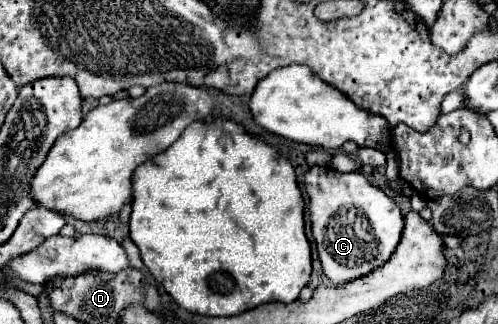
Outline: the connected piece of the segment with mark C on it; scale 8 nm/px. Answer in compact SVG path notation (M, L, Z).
M312 166L304 174L304 188L310 198L308 208L318 258L322 262L324 274L334 284L360 278L390 258L394 246L398 246L404 218L396 202L380 188L372 186L364 174L342 174L334 168Z

